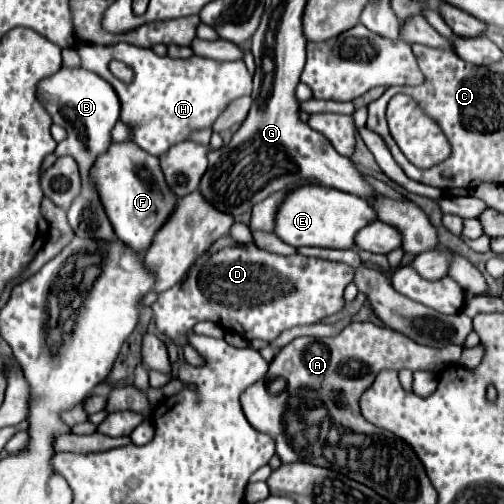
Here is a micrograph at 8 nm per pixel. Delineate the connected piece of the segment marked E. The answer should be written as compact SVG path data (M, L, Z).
M304 185L304 189L296 189L284 205L280 205L280 217L276 217L276 235L286 241L288 245L294 247L326 247L326 249L352 249L356 233L370 225L372 221L378 221L378 215L374 207L364 201L362 197L332 189L332 187L322 187L322 185Z

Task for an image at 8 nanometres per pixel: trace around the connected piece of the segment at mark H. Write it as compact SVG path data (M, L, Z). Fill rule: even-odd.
M128 43L110 45L108 49L98 45L76 45L74 49L80 55L80 67L100 75L118 93L122 103L120 121L132 129L130 141L154 157L160 157L174 143L186 141L194 131L212 129L218 115L232 101L252 93L252 75L244 61L220 63L198 55L192 55L190 59L166 59L156 55L152 49L140 49ZM112 59L132 67L132 83L124 83L110 73L108 63Z

